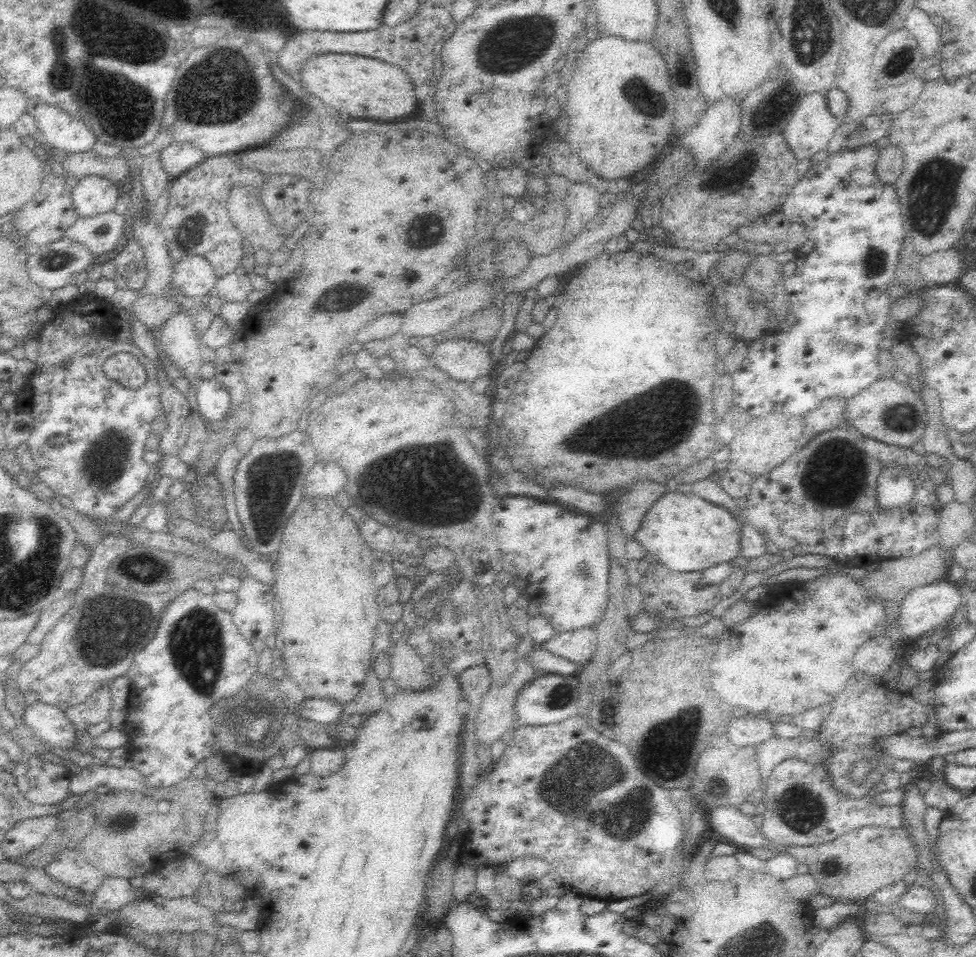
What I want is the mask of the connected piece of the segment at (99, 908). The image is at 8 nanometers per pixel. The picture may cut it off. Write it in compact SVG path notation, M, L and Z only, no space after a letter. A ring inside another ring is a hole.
M107 877L95 890L90 908L95 912L118 914L134 898L134 890L126 878Z

